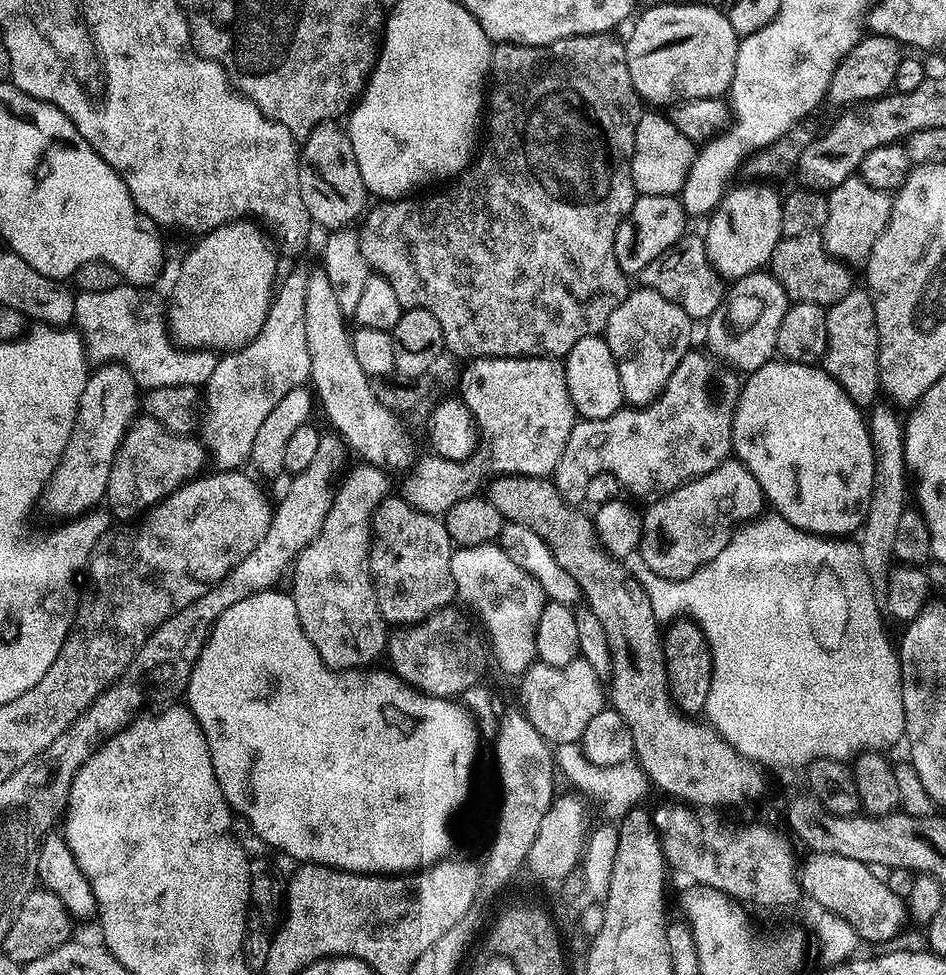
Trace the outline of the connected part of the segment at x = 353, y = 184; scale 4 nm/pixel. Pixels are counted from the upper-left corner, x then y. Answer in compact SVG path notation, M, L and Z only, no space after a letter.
M339 123L320 124L309 136L303 137L298 155L298 182L302 190L302 202L313 225L320 227L321 224L324 230L347 228L365 215L370 193L362 182L362 174L354 158L354 146L350 146L347 131Z

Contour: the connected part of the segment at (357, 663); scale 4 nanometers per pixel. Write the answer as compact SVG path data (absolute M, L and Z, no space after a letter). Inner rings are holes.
M361 467L338 484L332 497L332 508L318 534L296 557L291 573L290 595L298 622L324 664L337 670L373 665L370 663L387 653L390 635L387 621L378 610L376 588L368 570L372 511L389 495L390 488L379 467ZM345 650L358 652L358 657L347 660L343 656Z

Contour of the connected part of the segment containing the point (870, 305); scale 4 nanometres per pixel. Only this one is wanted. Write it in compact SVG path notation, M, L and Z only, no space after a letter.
M854 290L827 309L826 334L828 349L822 361L824 371L846 390L846 394L860 409L877 403L876 392L881 391L878 362L878 326L874 318L874 302L867 291Z

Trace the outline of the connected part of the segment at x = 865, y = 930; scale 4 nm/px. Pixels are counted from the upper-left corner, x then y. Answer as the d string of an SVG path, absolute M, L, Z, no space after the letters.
M818 852L809 855L809 857L809 860L804 864L804 869L801 872L799 869L798 881L803 895L809 896L813 905L821 904L829 911L845 919L846 922L852 924L861 941L869 940L875 946L881 946L886 941L901 935L900 927L903 926L904 920L906 924L905 901L896 896L880 876L879 878L876 877L875 874L877 875L877 873L869 865L858 862L854 858L842 858L838 854L826 854L825 852Z

